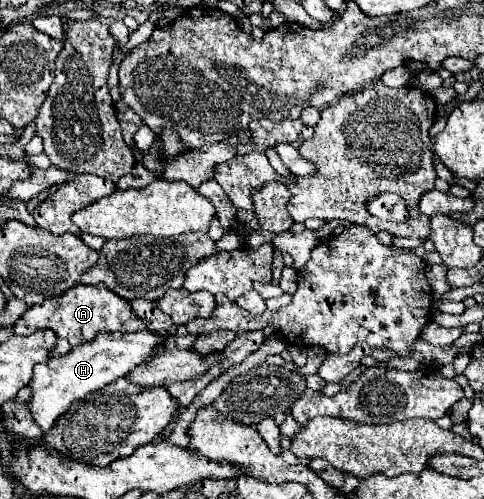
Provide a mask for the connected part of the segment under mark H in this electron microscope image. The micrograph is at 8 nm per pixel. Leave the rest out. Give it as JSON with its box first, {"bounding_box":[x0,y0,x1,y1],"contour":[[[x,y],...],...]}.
{"bounding_box":[27,331,163,431],"contour":[[[139,331],[139,333],[99,333],[95,341],[87,341],[83,345],[77,345],[71,349],[71,353],[61,357],[51,357],[47,363],[35,365],[33,377],[29,381],[31,399],[27,401],[27,407],[35,419],[35,423],[41,427],[41,431],[49,431],[53,423],[63,415],[69,405],[77,399],[83,399],[87,393],[101,389],[107,383],[113,383],[117,377],[127,375],[131,369],[135,369],[143,359],[149,357],[151,347],[161,343],[163,337],[155,335],[151,331]]]}

